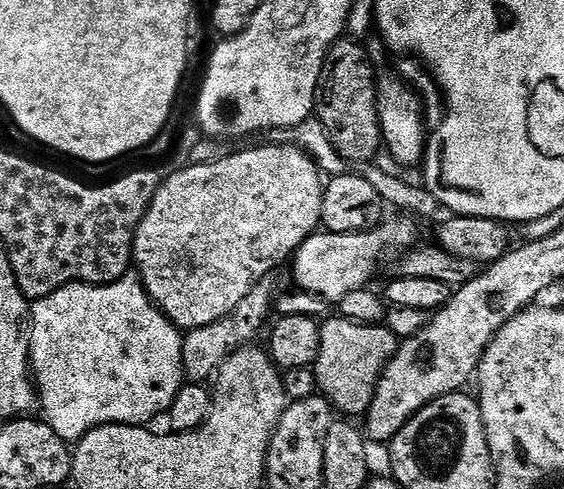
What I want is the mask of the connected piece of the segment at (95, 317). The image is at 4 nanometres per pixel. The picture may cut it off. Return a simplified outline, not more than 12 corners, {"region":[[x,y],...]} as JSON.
{"region":[[135,274],[30,307],[43,422],[148,425],[184,335]]}

